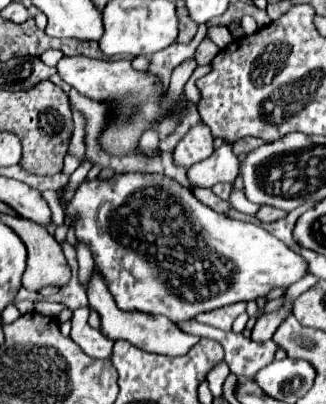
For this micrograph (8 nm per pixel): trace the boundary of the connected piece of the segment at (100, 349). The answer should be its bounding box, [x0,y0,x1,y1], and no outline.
[70,307,114,359]

